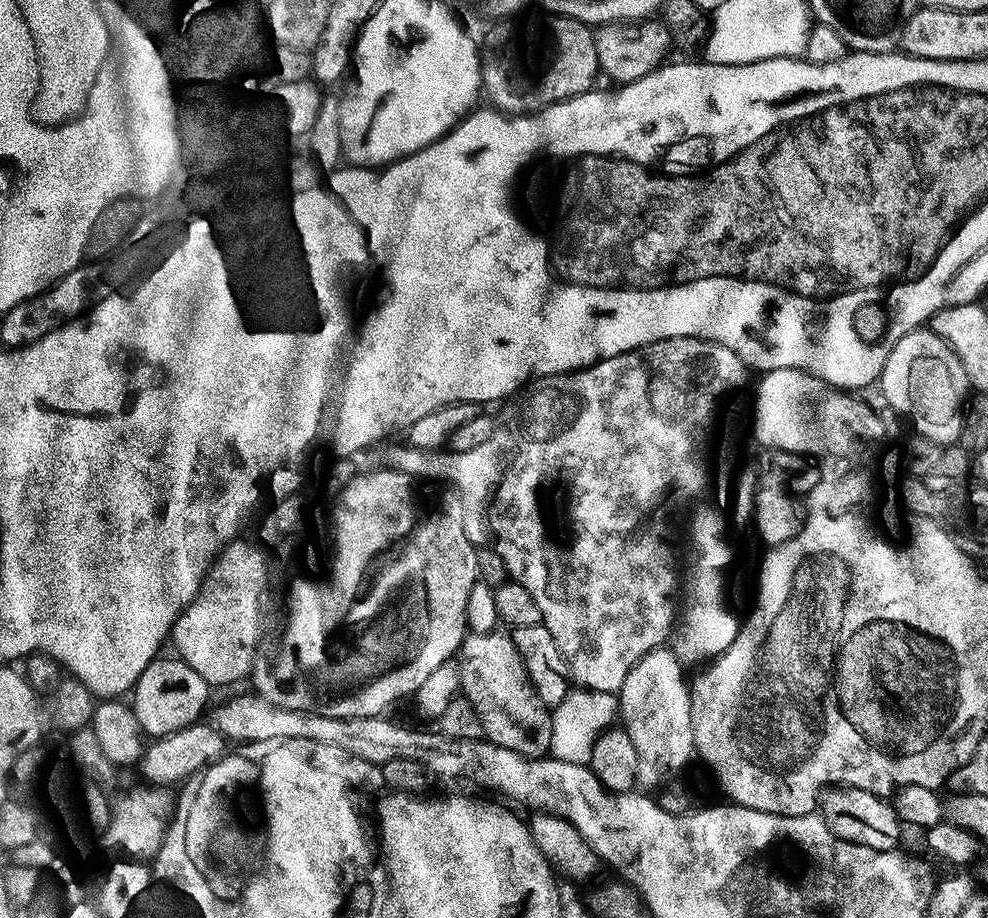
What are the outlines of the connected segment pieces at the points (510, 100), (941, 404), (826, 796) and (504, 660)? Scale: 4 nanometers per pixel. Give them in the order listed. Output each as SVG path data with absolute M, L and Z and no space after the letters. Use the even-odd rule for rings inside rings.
M541 15L541 20L501 19L493 23L493 28L484 36L484 44L479 49L480 83L483 95L488 95L487 103L497 112L508 115L528 115L540 112L558 100L568 100L580 96L593 87L597 73L598 54L594 54L593 29L587 24L571 20L565 16Z
M921 326L896 343L878 381L887 407L901 417L912 419L919 435L952 446L964 432L964 403L970 381L960 355L937 332Z
M829 786L818 797L818 815L835 836L846 842L870 846L883 852L891 852L901 847L902 825L898 814L885 797L876 796L861 788Z
M504 630L465 635L458 653L459 691L474 706L478 722L482 722L483 739L523 756L547 757L552 733L549 705L538 698L511 635L500 631Z

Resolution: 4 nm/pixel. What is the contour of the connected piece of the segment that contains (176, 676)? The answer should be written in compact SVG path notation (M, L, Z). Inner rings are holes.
M164 654L152 660L150 666L142 670L130 693L132 709L148 738L169 736L189 728L203 717L200 715L208 704L210 685L202 678L202 674L198 674L198 670L190 670L185 660L169 656Z

